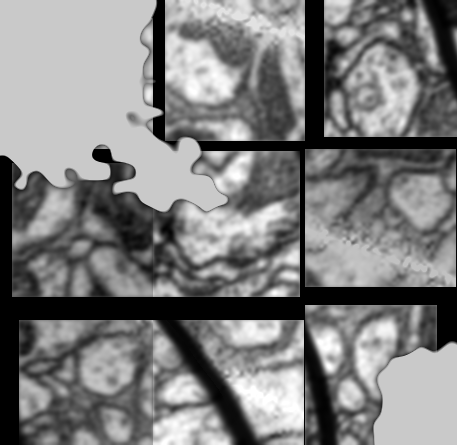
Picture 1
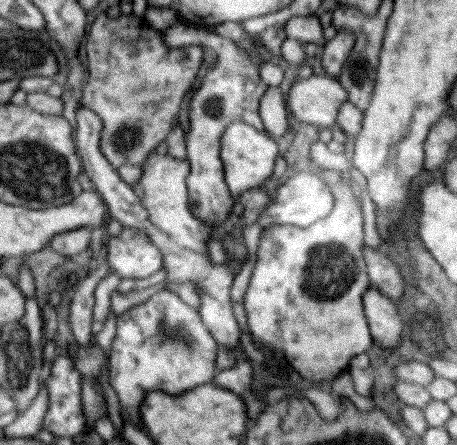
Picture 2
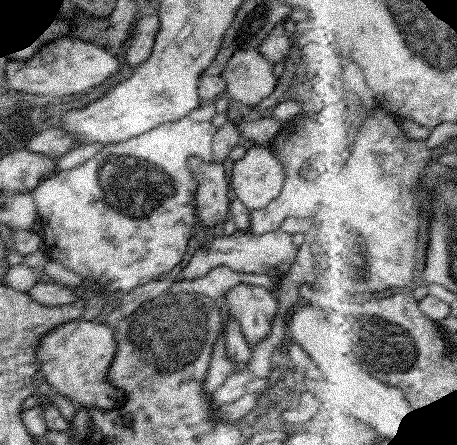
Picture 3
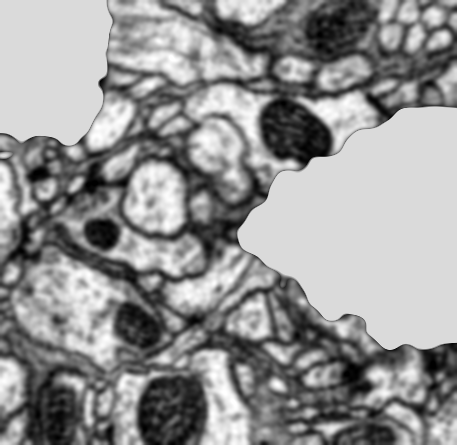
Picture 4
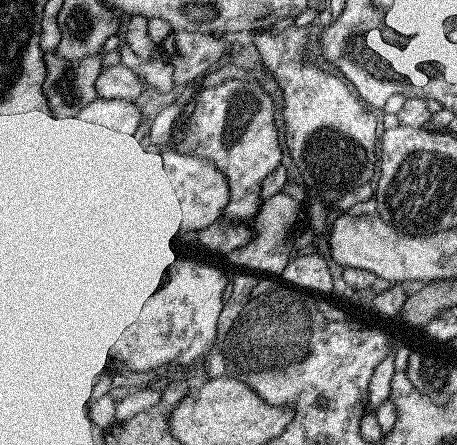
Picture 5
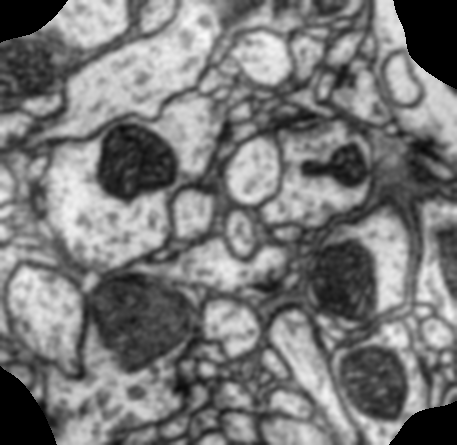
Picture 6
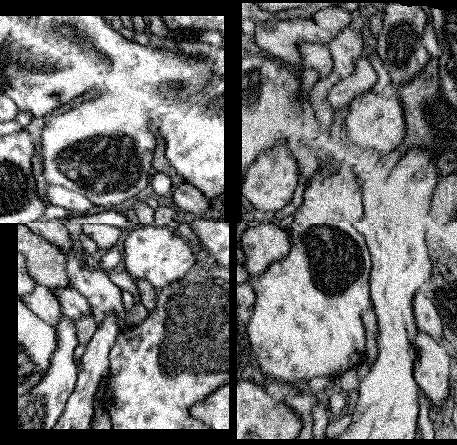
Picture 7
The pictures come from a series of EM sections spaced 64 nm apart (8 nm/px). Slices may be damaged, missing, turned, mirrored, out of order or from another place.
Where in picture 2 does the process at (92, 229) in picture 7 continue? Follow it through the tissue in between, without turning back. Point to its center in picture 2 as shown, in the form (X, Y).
(73, 242)

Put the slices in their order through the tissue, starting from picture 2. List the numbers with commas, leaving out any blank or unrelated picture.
2, 4, 3, 5, 6, 7, 1

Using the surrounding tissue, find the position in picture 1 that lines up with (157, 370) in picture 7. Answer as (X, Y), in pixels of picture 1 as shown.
(267, 205)

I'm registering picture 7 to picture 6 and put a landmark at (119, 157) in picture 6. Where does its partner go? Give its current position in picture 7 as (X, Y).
(343, 268)

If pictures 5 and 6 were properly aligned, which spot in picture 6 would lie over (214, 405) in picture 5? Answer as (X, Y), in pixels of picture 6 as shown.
(58, 304)

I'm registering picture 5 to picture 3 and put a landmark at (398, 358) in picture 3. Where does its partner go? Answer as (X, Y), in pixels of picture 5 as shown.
(442, 179)

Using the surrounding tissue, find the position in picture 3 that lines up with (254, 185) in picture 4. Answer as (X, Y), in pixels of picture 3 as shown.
(203, 205)

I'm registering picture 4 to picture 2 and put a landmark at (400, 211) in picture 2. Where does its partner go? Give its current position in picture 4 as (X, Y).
(229, 51)

